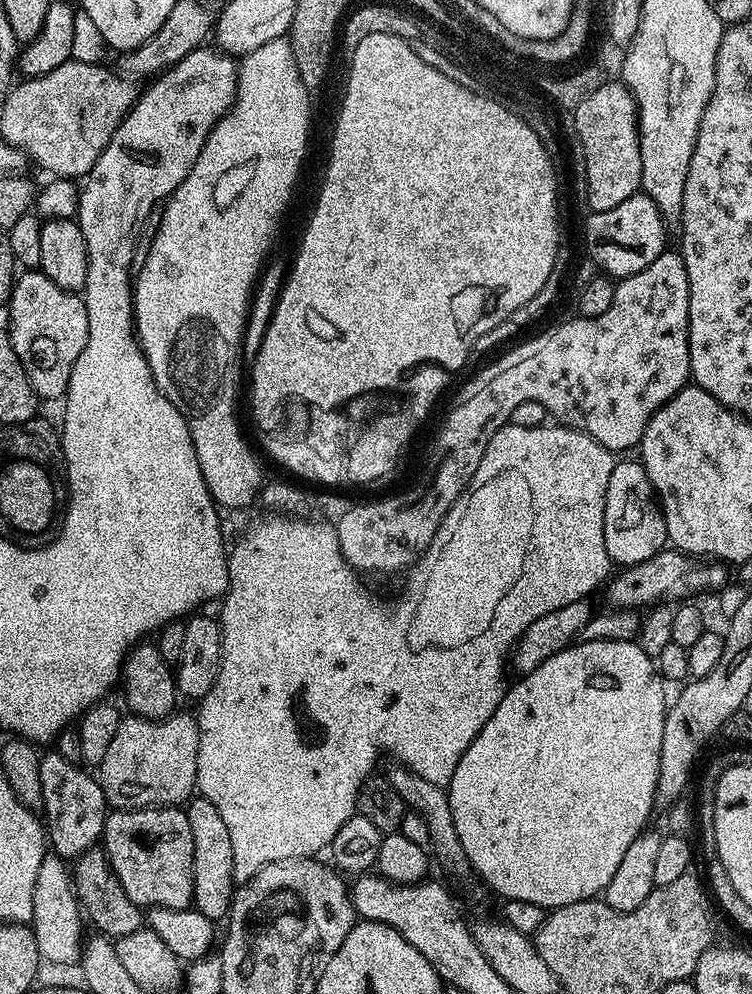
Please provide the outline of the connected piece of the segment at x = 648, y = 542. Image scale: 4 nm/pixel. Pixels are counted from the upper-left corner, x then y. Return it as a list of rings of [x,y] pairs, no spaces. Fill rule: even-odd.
[[[621,459],[617,462],[610,474],[610,486],[606,486],[604,537],[606,538],[606,550],[610,554],[617,554],[616,552],[640,552],[636,554],[662,552],[669,543],[656,489],[652,487],[643,463],[633,460]]]

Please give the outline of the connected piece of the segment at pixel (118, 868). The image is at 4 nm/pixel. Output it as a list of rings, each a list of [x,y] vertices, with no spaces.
[[[183,807],[125,808],[109,811],[108,820],[104,823],[102,851],[107,856],[118,882],[122,882],[122,890],[126,890],[130,902],[139,904],[141,909],[187,908],[192,904],[194,834],[190,834],[188,813]]]

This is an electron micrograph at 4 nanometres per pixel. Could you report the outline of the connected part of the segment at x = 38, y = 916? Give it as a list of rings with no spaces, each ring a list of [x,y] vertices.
[[[51,850],[45,851],[42,863],[38,866],[33,905],[30,927],[35,934],[35,941],[38,942],[41,959],[54,964],[77,963],[83,951],[84,941],[82,906],[75,893],[67,861]]]

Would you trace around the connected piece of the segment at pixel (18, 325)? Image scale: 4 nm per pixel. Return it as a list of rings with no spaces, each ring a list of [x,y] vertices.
[[[24,270],[15,277],[8,306],[6,331],[26,370],[26,378],[41,401],[67,397],[70,374],[88,341],[88,311],[75,292],[62,290],[39,270]]]

